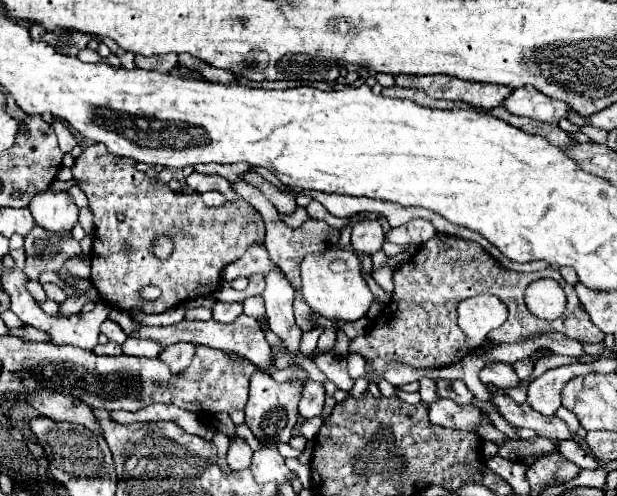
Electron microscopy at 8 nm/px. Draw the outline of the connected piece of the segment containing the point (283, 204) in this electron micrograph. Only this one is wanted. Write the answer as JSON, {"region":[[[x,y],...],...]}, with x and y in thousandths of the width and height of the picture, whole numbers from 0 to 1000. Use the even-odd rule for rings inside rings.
{"region":[[[412,347],[395,351],[395,363],[405,367],[408,375],[418,375],[418,379],[425,383],[425,391],[428,391],[428,395],[451,419],[454,431],[473,431],[473,427],[483,419],[480,399],[476,399],[473,391],[454,383],[451,375],[444,375],[444,371],[434,367],[431,359],[425,359],[421,351],[412,351]]]}

